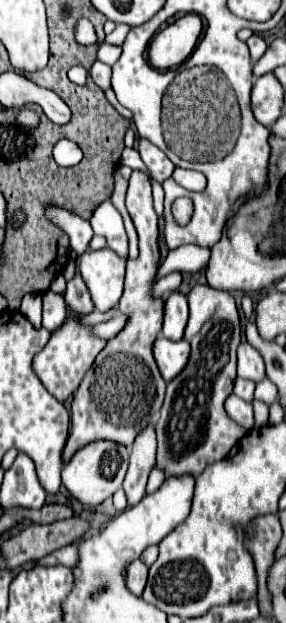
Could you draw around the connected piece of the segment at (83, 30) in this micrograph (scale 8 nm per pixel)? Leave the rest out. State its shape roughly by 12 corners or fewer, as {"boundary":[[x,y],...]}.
{"boundary":[[89,19],[75,23],[75,39],[81,45],[97,43]]}

